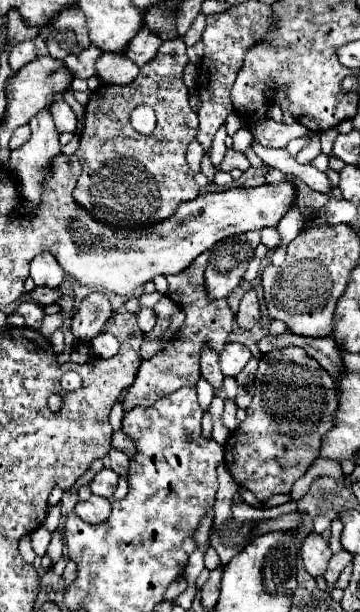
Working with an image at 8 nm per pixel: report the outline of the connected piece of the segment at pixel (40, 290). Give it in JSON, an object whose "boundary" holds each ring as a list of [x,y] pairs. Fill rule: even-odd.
{"boundary":[[[36,287],[32,293],[26,293],[32,301],[40,303],[42,307],[46,305],[52,305],[56,303],[60,297],[62,297],[62,291],[60,289],[46,289],[46,287]]]}

